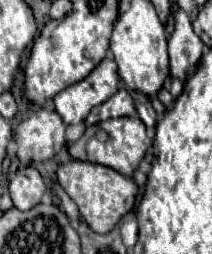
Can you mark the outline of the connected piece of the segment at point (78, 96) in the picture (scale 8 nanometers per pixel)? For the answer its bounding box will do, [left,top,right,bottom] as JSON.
[55,58,119,124]

